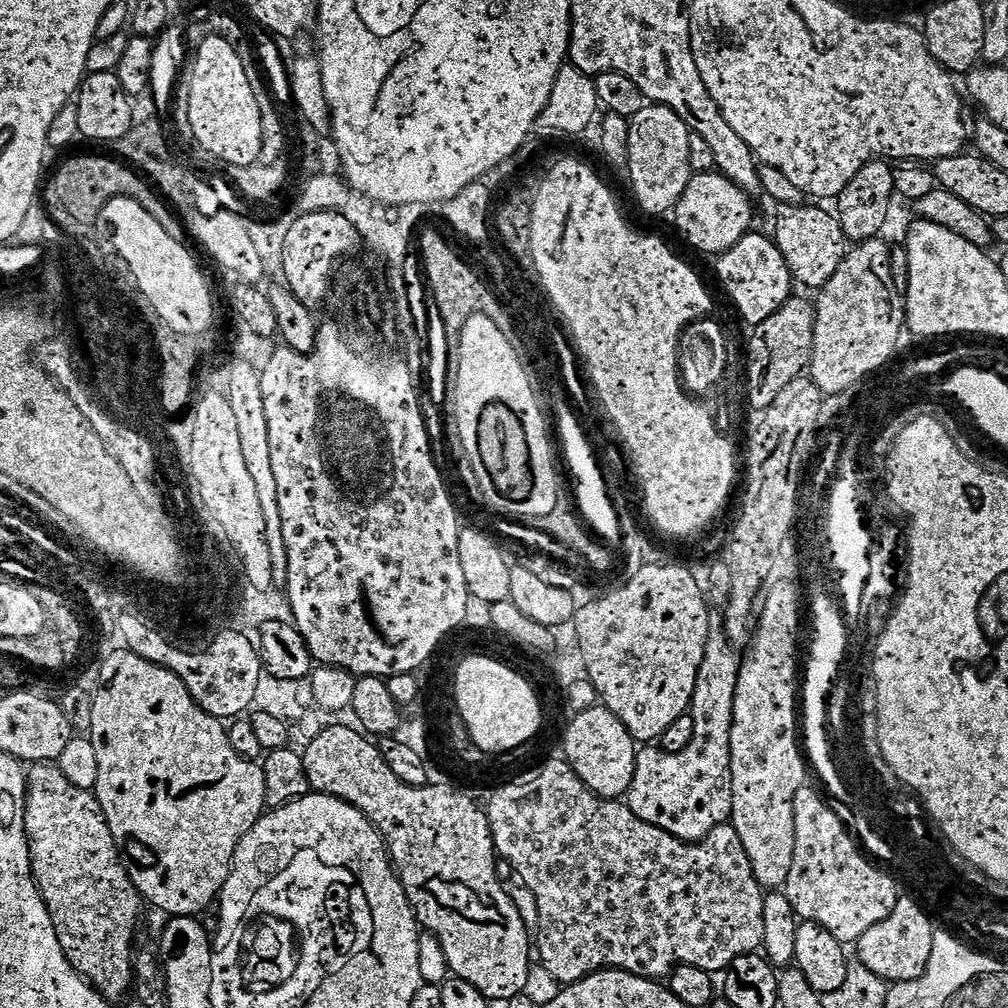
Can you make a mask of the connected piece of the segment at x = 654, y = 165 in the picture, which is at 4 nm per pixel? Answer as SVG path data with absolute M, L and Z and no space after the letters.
M649 103L638 111L638 114L632 116L629 126L629 158L626 175L632 179L632 192L636 195L642 211L649 212L652 216L660 216L663 212L671 213L675 209L694 175L692 140L694 141L693 133L684 117L665 104Z

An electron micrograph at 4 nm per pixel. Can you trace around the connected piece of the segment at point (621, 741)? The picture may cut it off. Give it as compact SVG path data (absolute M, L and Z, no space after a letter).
M595 706L571 717L564 732L564 752L568 764L591 792L605 798L627 797L636 769L637 741L609 708Z

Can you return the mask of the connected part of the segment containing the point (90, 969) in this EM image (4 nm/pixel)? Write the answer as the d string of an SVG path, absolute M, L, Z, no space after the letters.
M60 780L60 784L56 784L56 800L48 796L48 800L32 804L32 808L24 804L24 825L32 859L32 876L50 910L58 942L70 966L74 966L76 973L83 976L107 1000L123 1001L133 987L132 939L140 924L142 904L132 902L134 896L130 892L134 890L134 894L140 894L140 891L134 886L124 861L120 858L120 851L116 848L99 802L91 791L80 789L68 780Z

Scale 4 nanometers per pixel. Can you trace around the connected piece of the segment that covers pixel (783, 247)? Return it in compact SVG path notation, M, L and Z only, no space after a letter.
M783 204L777 210L774 241L777 251L793 272L793 279L813 290L819 290L834 276L844 260L850 242L842 230L840 219L816 206Z

